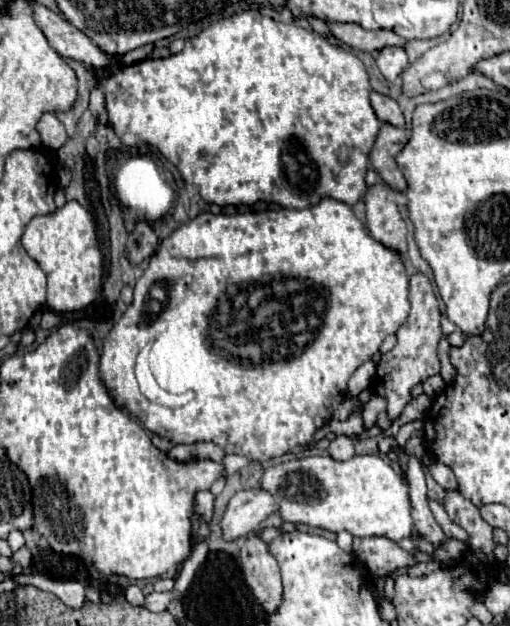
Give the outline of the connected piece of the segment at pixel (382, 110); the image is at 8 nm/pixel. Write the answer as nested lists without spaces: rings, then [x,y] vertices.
[[[373,92],[373,94],[371,94],[371,106],[373,106],[373,110],[375,110],[375,114],[377,114],[377,118],[379,118],[381,122],[387,122],[387,124],[399,126],[399,128],[405,126],[403,112],[401,112],[399,104],[397,104],[393,98]]]

